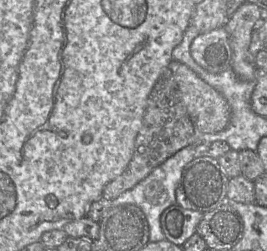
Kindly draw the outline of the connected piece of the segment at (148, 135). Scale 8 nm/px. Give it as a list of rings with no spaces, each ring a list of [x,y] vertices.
[[[168,66],[163,70],[148,96],[142,127],[136,137],[134,154],[128,167],[121,175],[106,184],[102,196],[109,200],[117,198],[145,179],[154,168],[181,149],[194,144],[195,141],[195,126],[183,104],[175,75]]]

